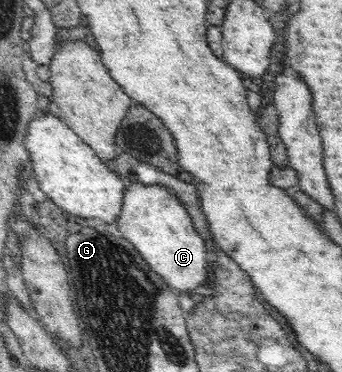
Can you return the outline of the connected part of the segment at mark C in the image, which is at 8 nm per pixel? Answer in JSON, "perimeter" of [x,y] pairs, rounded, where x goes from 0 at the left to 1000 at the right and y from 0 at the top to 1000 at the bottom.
{"perimeter":[[[386,492],[365,508],[360,551],[339,594],[363,645],[389,656],[439,723],[474,742],[509,785],[561,796],[564,782],[594,766],[614,710],[602,699],[596,640],[573,621],[567,594],[523,527],[512,527],[494,505],[468,495]]]}

